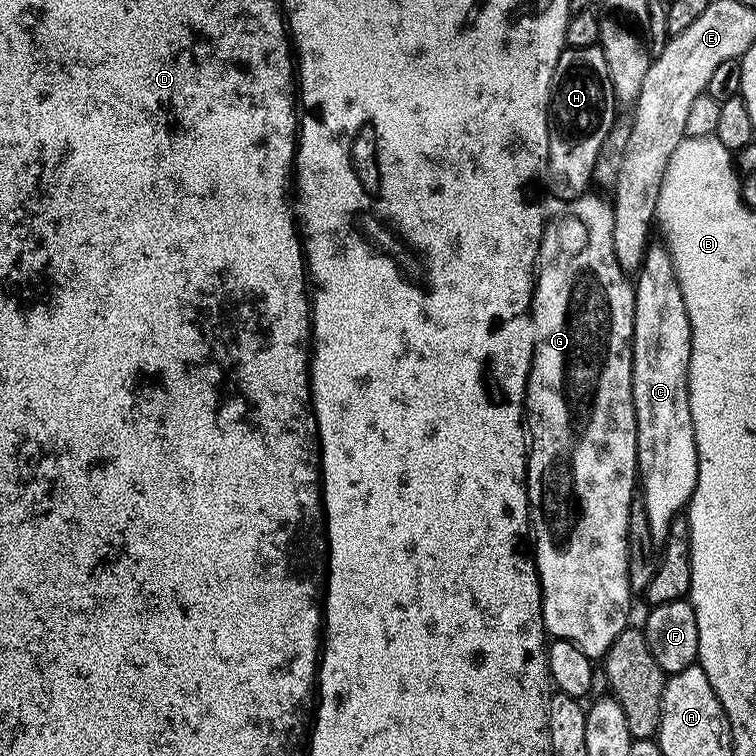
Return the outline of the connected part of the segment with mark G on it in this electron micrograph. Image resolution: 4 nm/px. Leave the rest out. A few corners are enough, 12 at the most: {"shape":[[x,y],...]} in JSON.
{"shape":[[614,204],[540,243],[528,519],[544,631],[629,627],[636,290]]}

